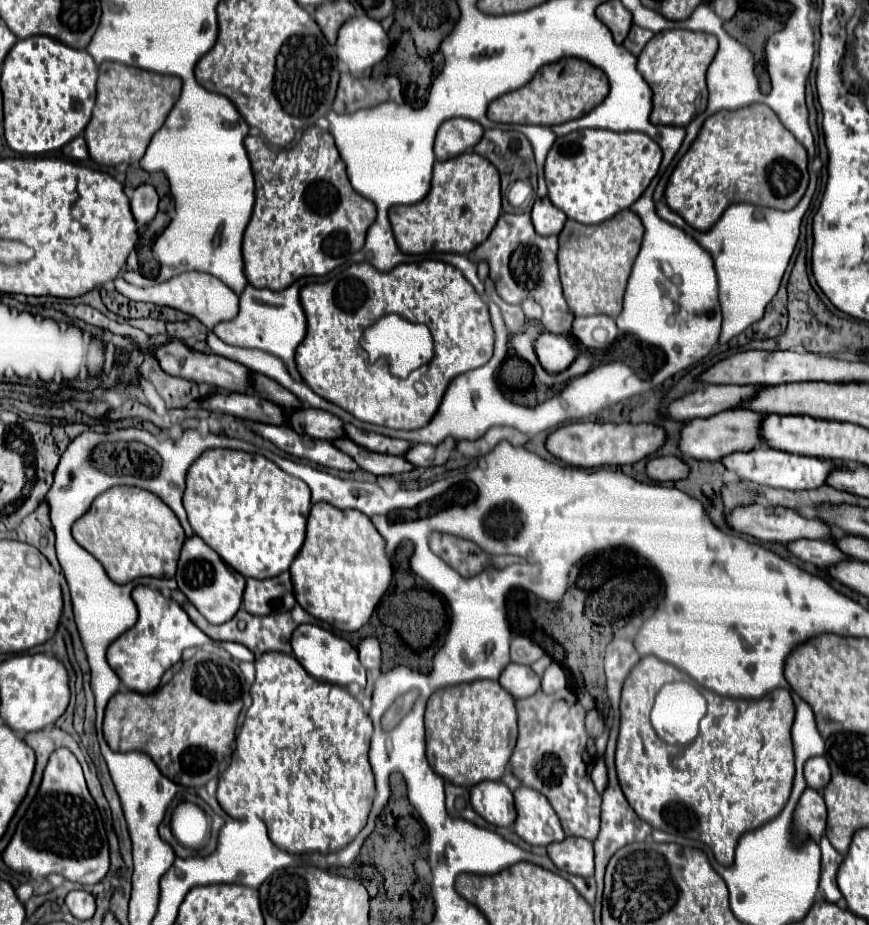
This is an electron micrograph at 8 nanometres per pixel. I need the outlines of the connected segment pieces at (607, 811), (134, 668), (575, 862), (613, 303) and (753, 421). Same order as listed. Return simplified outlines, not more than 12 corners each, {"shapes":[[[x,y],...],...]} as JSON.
{"shapes":[[[615,773],[603,791],[595,841],[597,899],[611,855],[637,837],[639,817]],[[133,589],[137,623],[107,649],[121,683],[151,693],[183,649],[213,643],[171,599]],[[565,837],[547,845],[557,869],[593,877],[593,843]],[[633,211],[565,223],[559,245],[575,317],[617,317],[643,225]],[[723,411],[691,419],[677,447],[721,459],[763,445],[761,413]]]}

